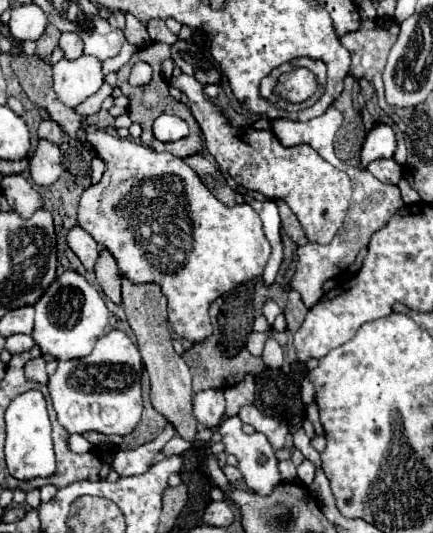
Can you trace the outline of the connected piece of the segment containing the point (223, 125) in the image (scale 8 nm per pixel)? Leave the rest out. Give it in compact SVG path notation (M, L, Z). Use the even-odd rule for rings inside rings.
M180 74L176 78L172 76L170 86L186 94L188 106L204 132L206 148L220 164L222 170L226 170L246 190L256 190L272 200L284 200L300 220L306 238L310 242L326 244L334 238L350 206L352 182L346 172L330 166L310 146L302 144L302 146L286 148L272 132L248 128L242 134L242 130L230 128L222 112L210 100L206 100L200 82L194 76L188 74Z

